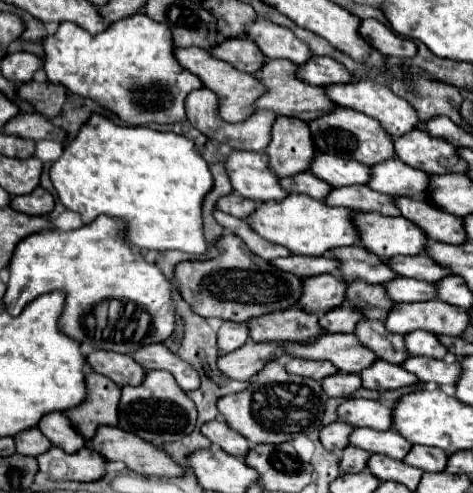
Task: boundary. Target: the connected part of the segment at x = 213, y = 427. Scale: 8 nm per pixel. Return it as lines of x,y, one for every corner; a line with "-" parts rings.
209,421
201,427
201,433
205,437
211,439
213,445
221,447
223,451
237,455
237,457
245,457
245,453
249,453
251,445
249,441
245,441
245,437
241,437
241,433
229,429
229,425
225,421

